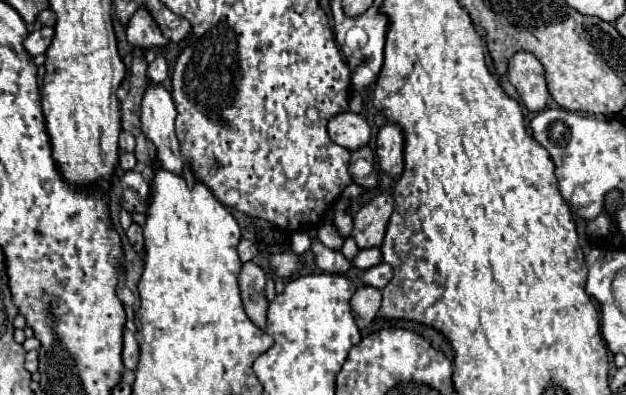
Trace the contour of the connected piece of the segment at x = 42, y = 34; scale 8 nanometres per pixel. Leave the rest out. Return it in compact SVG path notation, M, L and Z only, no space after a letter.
M43 27L39 31L33 31L29 33L29 37L25 39L25 49L29 55L41 55L47 51L47 47L51 45L51 39L53 39L53 29L51 27Z

